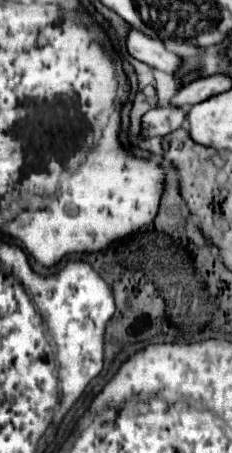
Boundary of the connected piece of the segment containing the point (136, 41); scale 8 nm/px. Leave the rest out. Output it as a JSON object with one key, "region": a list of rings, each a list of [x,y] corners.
{"region":[[[130,30],[126,46],[134,58],[138,58],[138,60],[146,62],[148,66],[158,68],[170,76],[174,76],[182,66],[182,58],[178,54],[166,50],[166,46],[160,40],[148,38],[138,30]]]}

